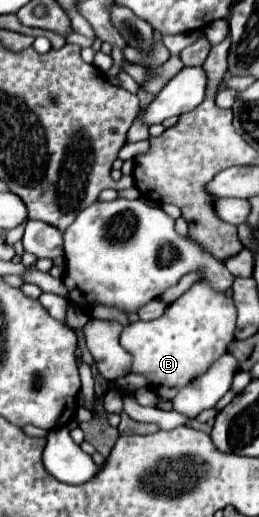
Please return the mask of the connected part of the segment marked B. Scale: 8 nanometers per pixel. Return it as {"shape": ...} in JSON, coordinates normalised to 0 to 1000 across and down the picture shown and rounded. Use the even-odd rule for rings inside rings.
{"shape":[[[776,540],[722,567],[653,586],[622,613],[483,629],[459,663],[514,687],[506,721],[552,725],[598,764],[660,776],[683,760],[653,756],[707,752],[745,733],[776,729],[822,698],[876,683],[884,663],[907,656],[907,617],[915,602],[900,578]]]}

